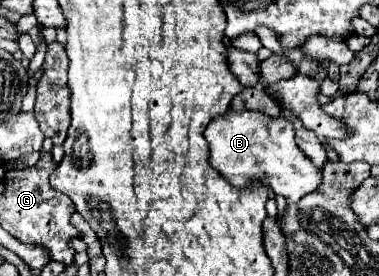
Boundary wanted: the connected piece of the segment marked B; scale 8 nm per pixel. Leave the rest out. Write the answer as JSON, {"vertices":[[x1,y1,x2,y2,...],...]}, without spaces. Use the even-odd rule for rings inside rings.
{"vertices":[[228,111,208,125,206,141,210,143,210,165,236,187,250,185,254,179,266,183,270,177,270,189,274,189,276,195,282,193,288,203,298,203,306,193,314,193,322,183,322,169,300,153,294,141,294,127,284,117,272,119,258,111],[288,169,294,171,294,187,288,187,288,183,284,183,286,179,276,177]]}

